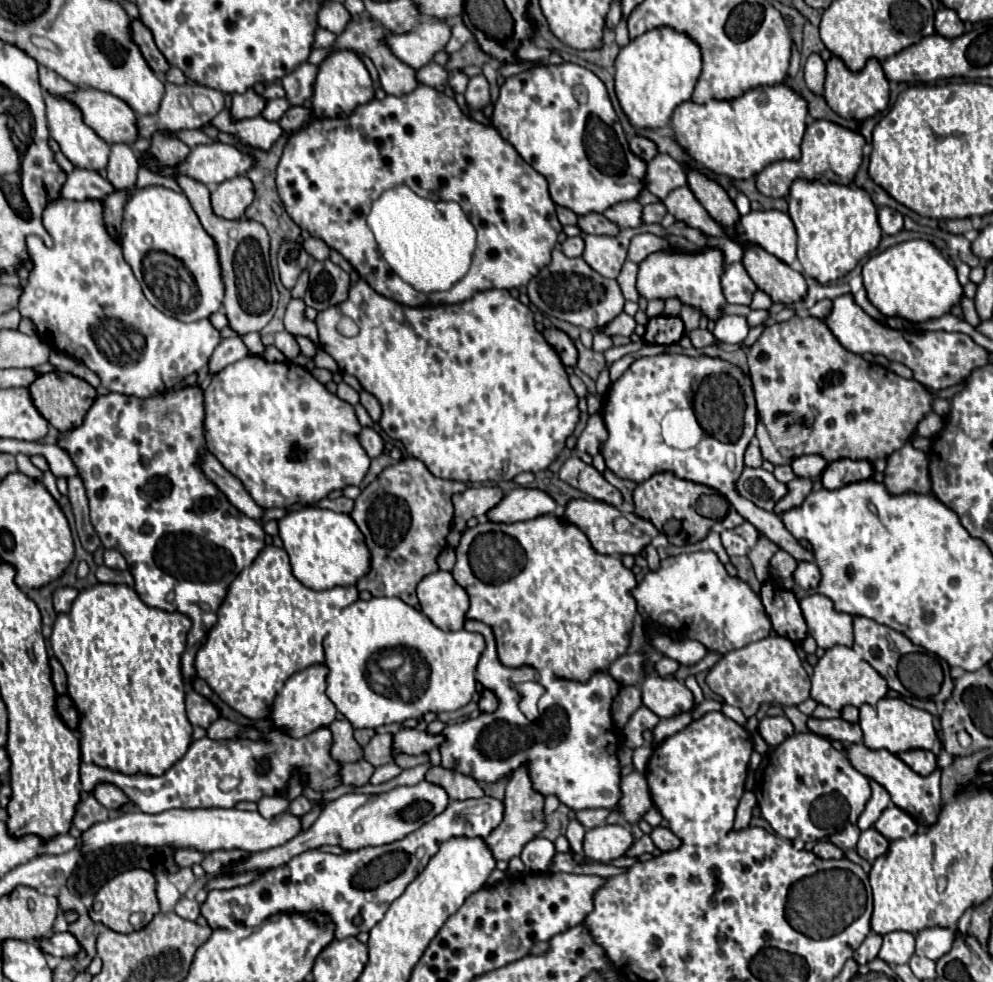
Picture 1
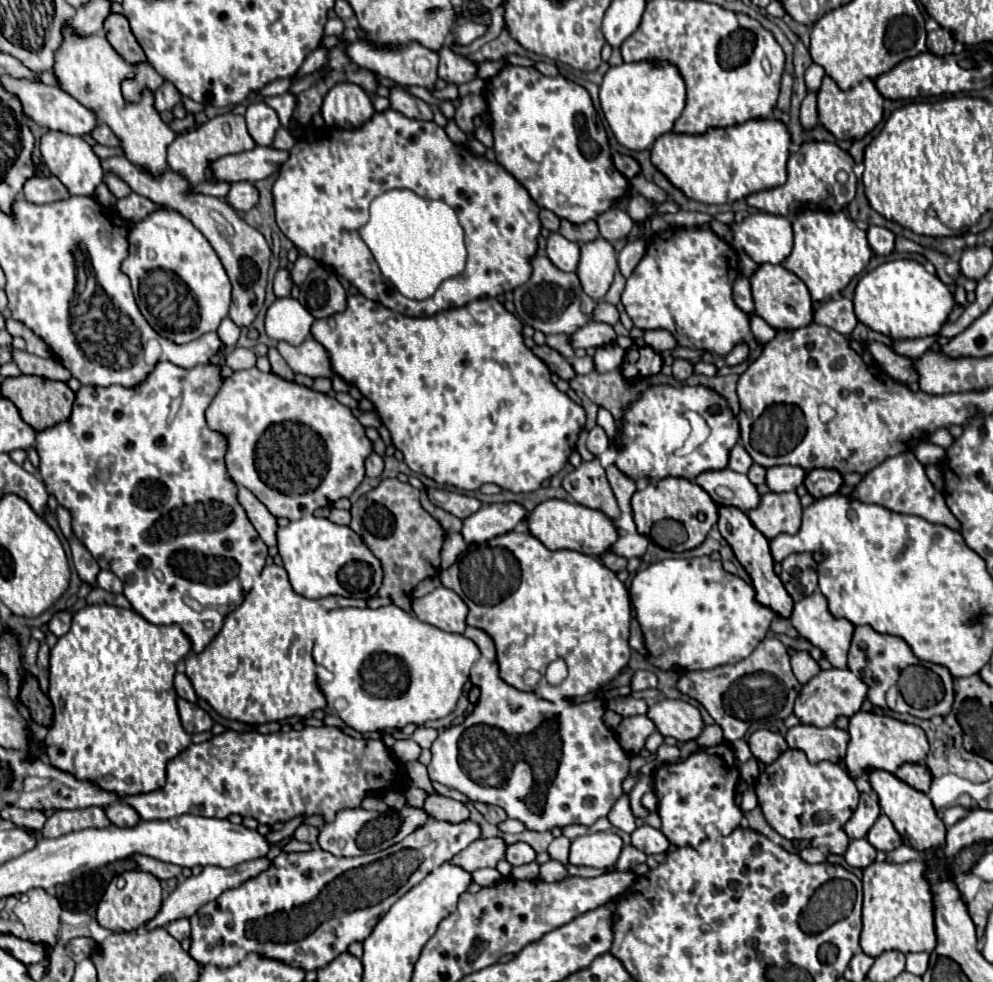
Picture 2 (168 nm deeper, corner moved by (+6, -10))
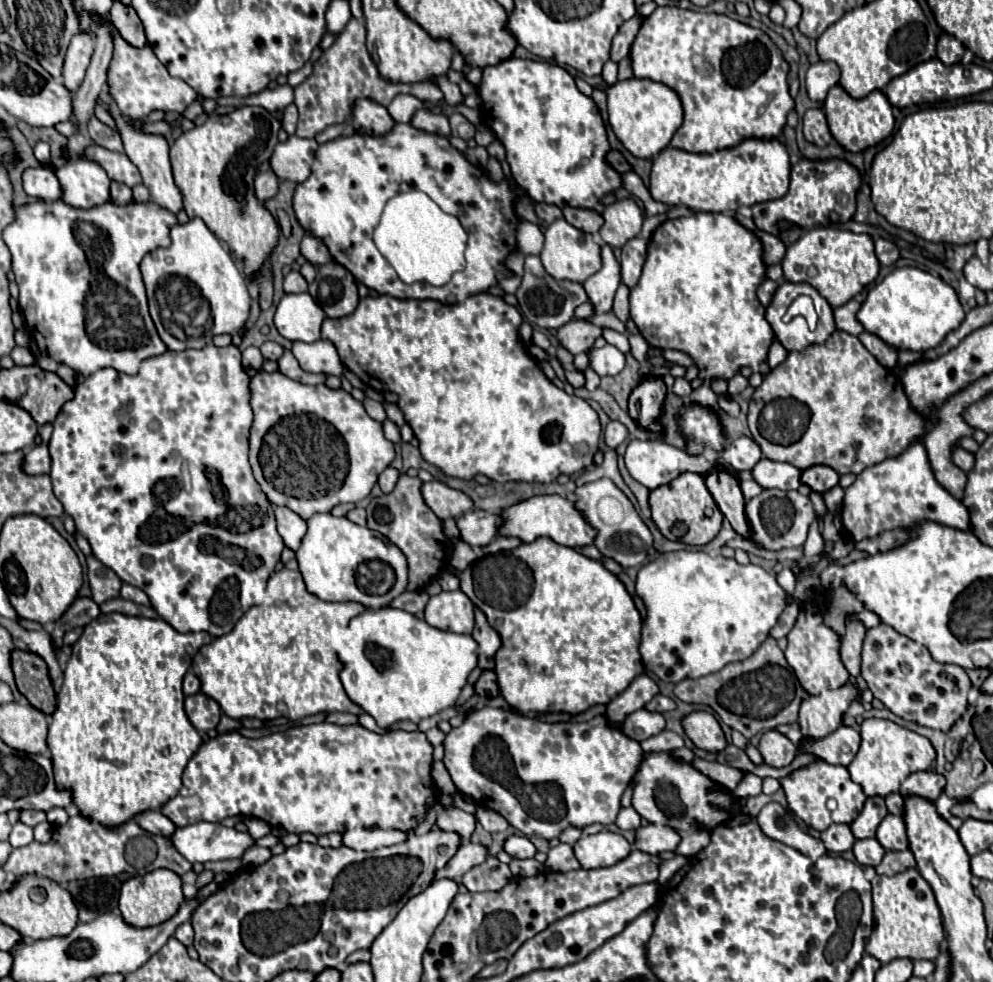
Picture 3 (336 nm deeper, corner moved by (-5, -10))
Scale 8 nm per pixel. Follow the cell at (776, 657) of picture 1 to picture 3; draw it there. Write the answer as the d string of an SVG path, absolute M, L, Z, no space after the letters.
M767 638L749 658L741 662L731 662L709 676L695 680L687 678L675 684L675 696L687 704L705 704L713 708L729 728L739 730L747 740L751 740L755 734L773 730L779 724L797 722L805 690L787 664L783 650L773 638Z

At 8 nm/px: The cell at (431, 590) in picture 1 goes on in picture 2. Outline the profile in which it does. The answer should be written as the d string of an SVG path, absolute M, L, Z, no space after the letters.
M444 586L432 590L422 598L412 600L412 610L418 620L428 622L444 632L462 634L466 628L464 620L468 614L468 606L456 592Z

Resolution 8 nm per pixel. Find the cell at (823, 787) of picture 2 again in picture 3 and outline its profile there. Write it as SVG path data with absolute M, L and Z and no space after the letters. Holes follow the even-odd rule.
M823 760L819 762L813 762L809 766L803 766L791 774L787 774L783 780L781 780L781 786L785 788L785 794L787 794L787 802L789 802L789 808L811 828L815 830L825 830L827 826L831 824L851 824L857 816L859 816L859 810L863 808L865 804L865 794L861 790L859 784L855 784L847 772L845 766L833 766L833 764L827 764ZM827 798L835 798L837 800L837 810L831 812L825 804L827 804Z

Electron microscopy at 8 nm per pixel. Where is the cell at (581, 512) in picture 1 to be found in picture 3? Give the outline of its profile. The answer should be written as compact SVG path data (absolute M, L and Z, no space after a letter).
M541 494L541 496L531 496L527 500L521 500L509 508L503 508L499 536L515 536L521 542L533 542L541 536L547 536L561 546L579 550L593 542L595 530L591 530L591 526L587 526L585 518L579 514L579 510L575 510L571 500L561 498L557 494Z

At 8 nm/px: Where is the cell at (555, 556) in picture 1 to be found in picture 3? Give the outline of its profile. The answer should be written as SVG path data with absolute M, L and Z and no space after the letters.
M537 538L511 552L479 558L459 578L461 590L485 612L491 628L501 636L501 648L495 654L495 674L499 692L511 708L539 714L581 714L595 704L607 704L635 676L643 674L639 658L641 616L633 598L615 574L579 550L559 546L551 538Z

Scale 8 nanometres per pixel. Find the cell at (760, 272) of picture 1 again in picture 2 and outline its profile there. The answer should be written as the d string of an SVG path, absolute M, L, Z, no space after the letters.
M760 264L750 276L750 284L756 304L756 314L762 316L772 328L792 330L812 322L812 300L808 288L804 286L804 282L800 282L800 278L796 278L796 274L788 272L784 266Z

